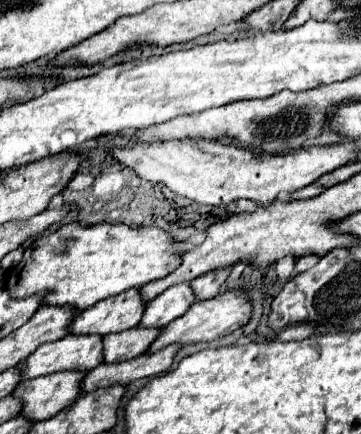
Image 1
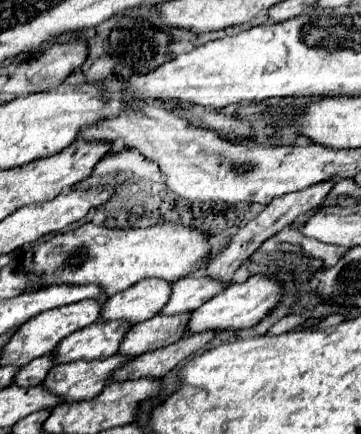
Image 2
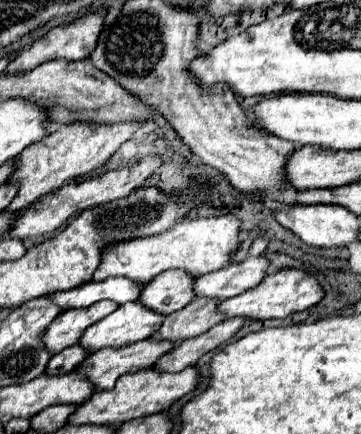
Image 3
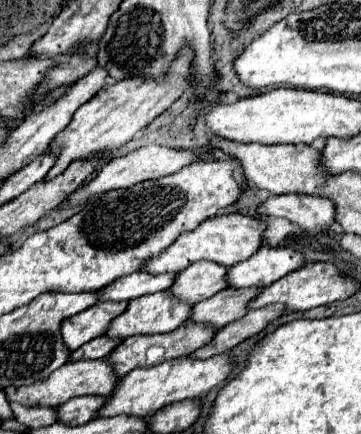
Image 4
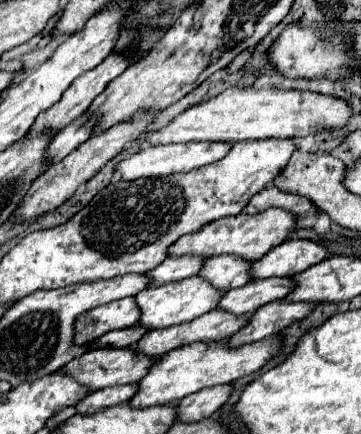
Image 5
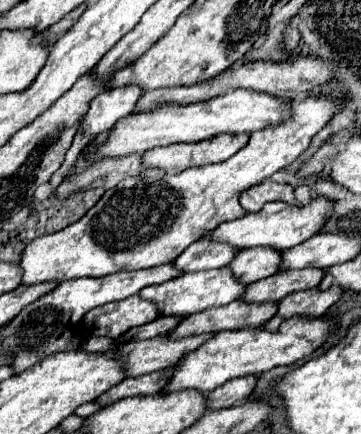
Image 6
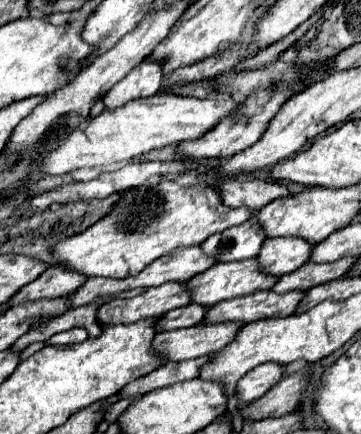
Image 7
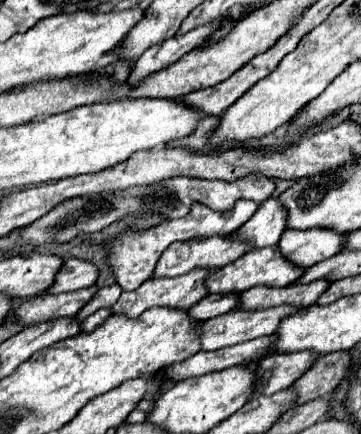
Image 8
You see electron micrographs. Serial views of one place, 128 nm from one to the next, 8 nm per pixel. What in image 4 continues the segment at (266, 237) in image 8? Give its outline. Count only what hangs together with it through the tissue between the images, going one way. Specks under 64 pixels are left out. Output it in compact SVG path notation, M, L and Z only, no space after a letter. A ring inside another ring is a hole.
M134 272L128 276L122 276L120 280L114 280L112 284L100 288L96 292L98 300L134 300L146 294L154 294L154 292L162 292L166 288L172 286L176 274L144 274L144 272Z

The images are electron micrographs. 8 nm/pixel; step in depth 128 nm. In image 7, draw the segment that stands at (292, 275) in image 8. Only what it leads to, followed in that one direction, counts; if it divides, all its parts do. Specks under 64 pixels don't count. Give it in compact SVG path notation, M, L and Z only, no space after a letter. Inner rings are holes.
M242 260L242 262L226 262L226 264L214 264L208 268L208 272L200 272L200 276L192 276L192 280L186 282L186 290L190 292L190 302L200 306L212 306L222 300L232 300L238 296L254 294L258 290L268 290L276 282L274 276L266 276L260 272L256 260Z

